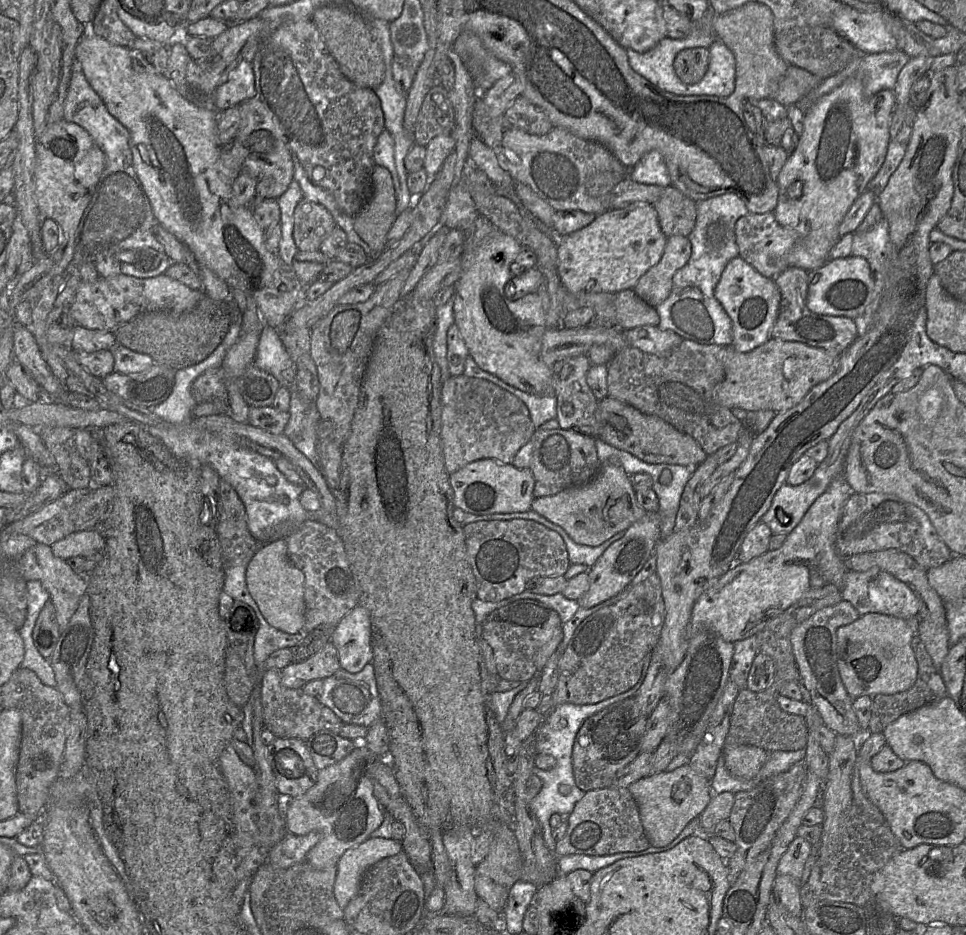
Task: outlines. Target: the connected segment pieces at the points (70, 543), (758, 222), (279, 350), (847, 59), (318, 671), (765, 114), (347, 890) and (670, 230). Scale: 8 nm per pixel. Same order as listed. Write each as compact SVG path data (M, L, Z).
M89 529L74 532L50 545L53 554L63 560L102 552L105 542L99 532Z
M772 212L748 213L740 217L735 224L735 237L739 257L762 276L771 279L776 278L789 267L787 256L797 239L796 233L790 228L781 226Z
M264 325L260 334L254 365L277 378L280 387L285 386L292 391L293 384L282 377L282 371L291 366L297 370L297 365L282 344L278 329Z
M795 27L775 35L775 47L780 57L789 65L796 66L823 80L816 88L795 104L800 108L809 106L819 97L841 85L847 78L858 74L864 56L847 39L832 27Z
M331 641L301 662L291 662L280 670L282 684L291 689L302 689L313 680L323 680L340 668L338 653Z
M774 99L747 101L757 106L762 114L759 133L756 135L760 146L779 146L790 154L798 143L799 135L788 118L787 107Z
M369 837L360 845L346 850L337 862L337 873L334 882L334 896L343 910L358 893L365 871L379 860L398 854L403 850L402 844L393 839Z
M672 184L666 187L653 205L663 234L669 238L675 235L688 236L697 218L697 204Z

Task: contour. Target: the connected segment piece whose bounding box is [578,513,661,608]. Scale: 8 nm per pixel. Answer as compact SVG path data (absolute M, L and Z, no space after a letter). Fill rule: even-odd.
M647 513L642 519L632 524L622 538L612 543L589 569L589 588L578 600L579 606L592 608L623 591L649 559L660 536L659 513Z

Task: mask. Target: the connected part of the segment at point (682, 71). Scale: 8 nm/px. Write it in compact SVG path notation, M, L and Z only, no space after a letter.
M688 48L677 54L674 61L674 69L678 78L684 84L697 84L708 71L709 61L709 48Z

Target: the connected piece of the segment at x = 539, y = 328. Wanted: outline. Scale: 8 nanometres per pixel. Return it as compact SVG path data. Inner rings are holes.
M464 177L449 192L447 202L440 219L440 225L457 229L464 233L465 242L461 258L462 271L454 284L454 317L460 336L469 351L469 356L484 371L495 375L507 384L536 396L554 396L551 369L540 358L542 337L546 332L546 310L549 296L543 287L536 293L520 299L511 300L505 295L505 286L513 277L510 266L520 251L520 242L500 230L491 233L479 246L472 248L476 221L480 214L464 182Z

